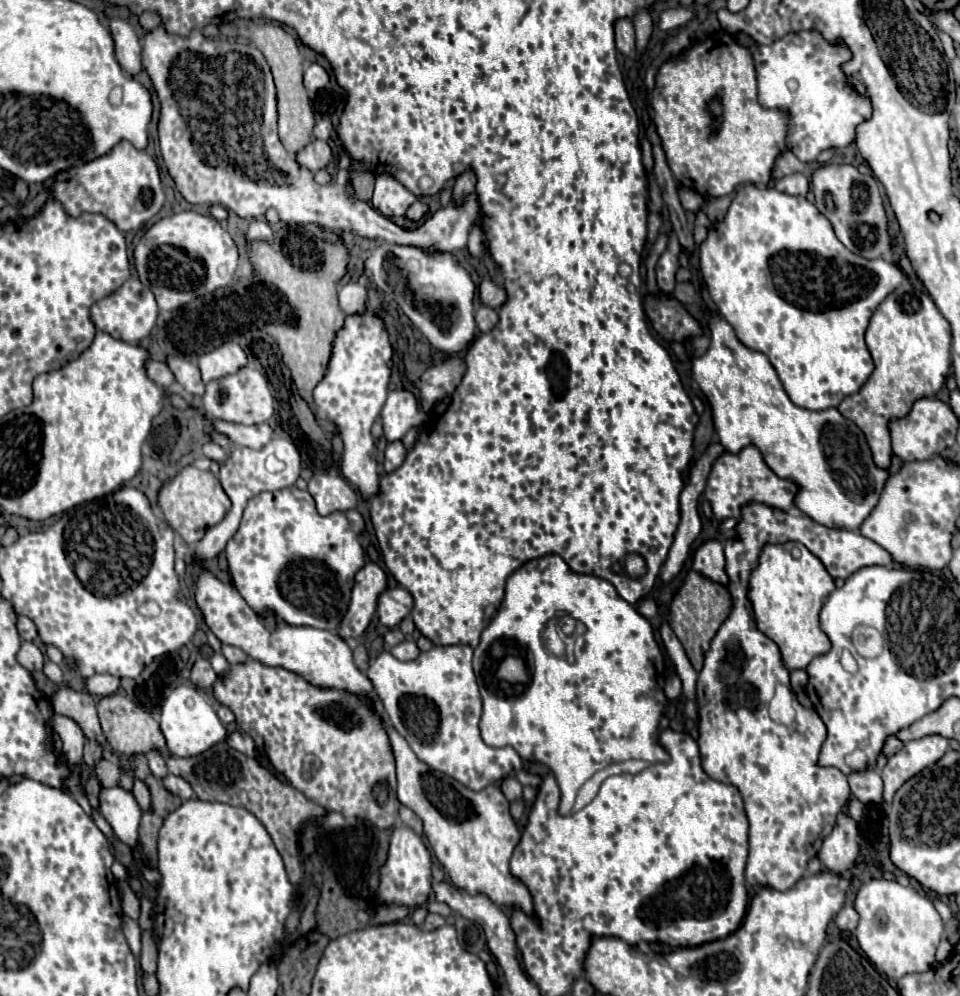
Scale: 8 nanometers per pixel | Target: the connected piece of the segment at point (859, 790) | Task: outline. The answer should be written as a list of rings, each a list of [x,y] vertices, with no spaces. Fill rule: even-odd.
[[[874,768],[848,774],[848,784],[852,796],[856,796],[862,804],[878,804],[882,798],[882,778]]]

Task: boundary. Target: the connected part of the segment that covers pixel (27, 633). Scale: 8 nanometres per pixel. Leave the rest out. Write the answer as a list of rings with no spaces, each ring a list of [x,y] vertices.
[[[18,616],[16,626],[18,626],[18,634],[20,634],[22,640],[36,640],[36,636],[38,636],[36,634],[36,626],[34,626],[34,622],[30,618]]]

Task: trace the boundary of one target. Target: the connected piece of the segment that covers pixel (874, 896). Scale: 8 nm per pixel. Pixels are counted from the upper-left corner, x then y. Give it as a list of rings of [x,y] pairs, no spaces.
[[[872,878],[858,890],[854,908],[860,914],[856,928],[858,944],[879,974],[898,980],[904,974],[932,968],[944,926],[928,898],[896,880]]]

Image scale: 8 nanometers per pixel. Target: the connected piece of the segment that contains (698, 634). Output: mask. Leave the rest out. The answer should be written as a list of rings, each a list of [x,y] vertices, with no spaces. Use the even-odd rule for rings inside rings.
[[[694,570],[688,572],[682,588],[678,590],[678,594],[670,604],[670,626],[678,636],[678,640],[682,642],[696,672],[702,670],[704,654],[708,652],[708,646],[716,636],[716,630],[722,626],[724,618],[728,618],[730,612],[732,612],[732,596],[728,594],[726,586],[716,584]]]

